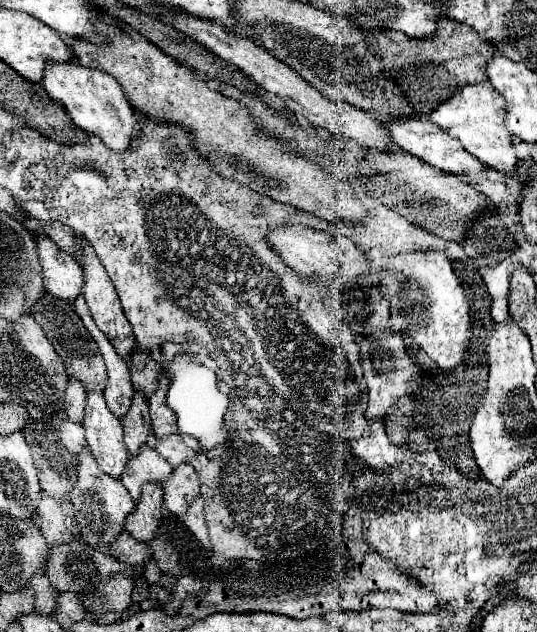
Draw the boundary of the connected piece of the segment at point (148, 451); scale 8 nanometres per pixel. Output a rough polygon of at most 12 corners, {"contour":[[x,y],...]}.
{"contour":[[149,445],[121,477],[137,503],[147,483],[165,483],[173,467]]}

